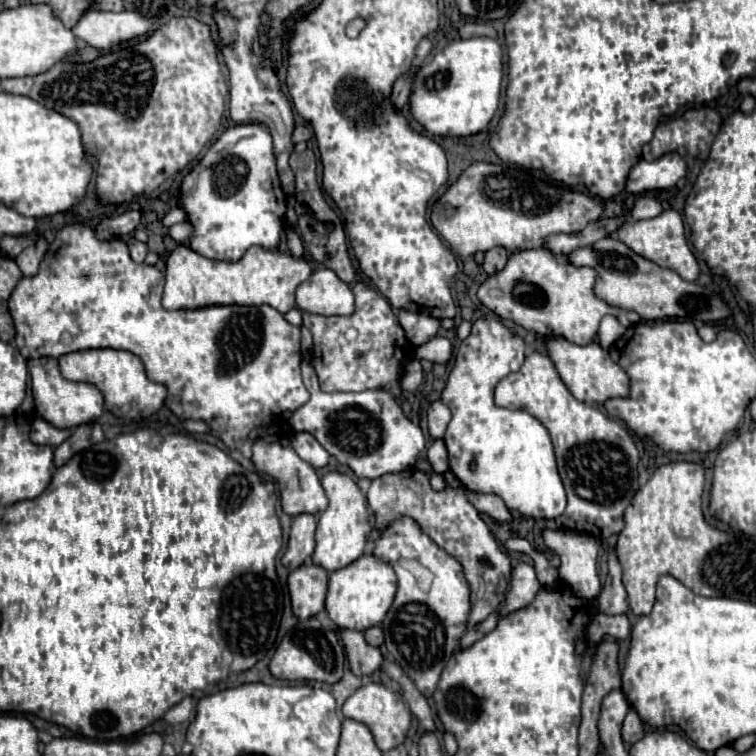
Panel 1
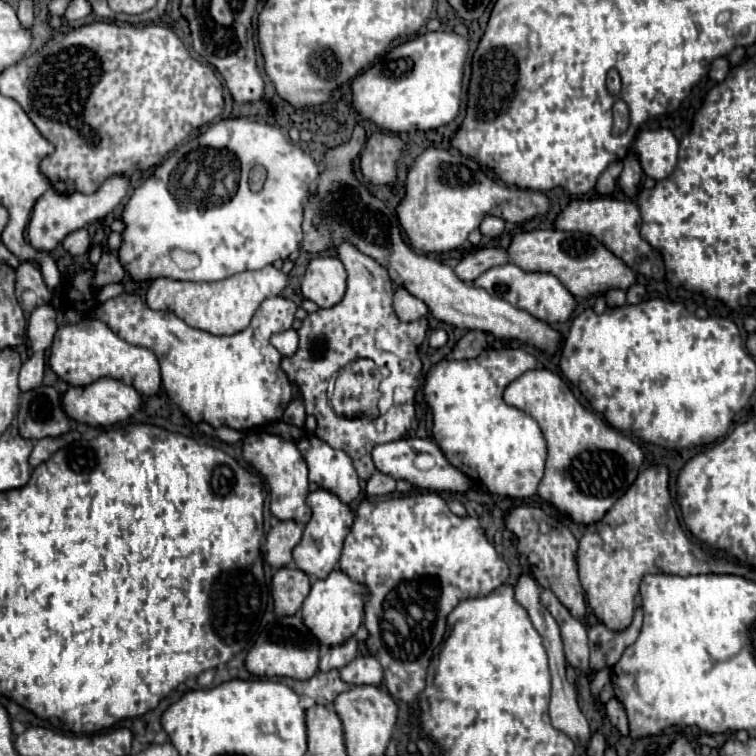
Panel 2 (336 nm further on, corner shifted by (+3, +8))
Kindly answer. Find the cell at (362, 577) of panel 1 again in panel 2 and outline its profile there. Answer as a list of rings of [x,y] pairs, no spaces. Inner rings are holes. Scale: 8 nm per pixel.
[[[332,571],[326,579],[318,579],[312,583],[312,589],[302,603],[304,625],[322,645],[334,647],[338,643],[344,643],[346,639],[354,637],[358,627],[362,625],[362,595],[366,595],[364,587],[358,587],[358,583],[350,583],[350,579],[346,579],[346,573]]]

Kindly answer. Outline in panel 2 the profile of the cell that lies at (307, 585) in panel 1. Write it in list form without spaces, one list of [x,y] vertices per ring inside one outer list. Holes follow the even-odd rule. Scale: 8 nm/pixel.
[[[282,567],[272,577],[272,599],[276,615],[294,615],[310,591],[310,577],[296,567]]]

